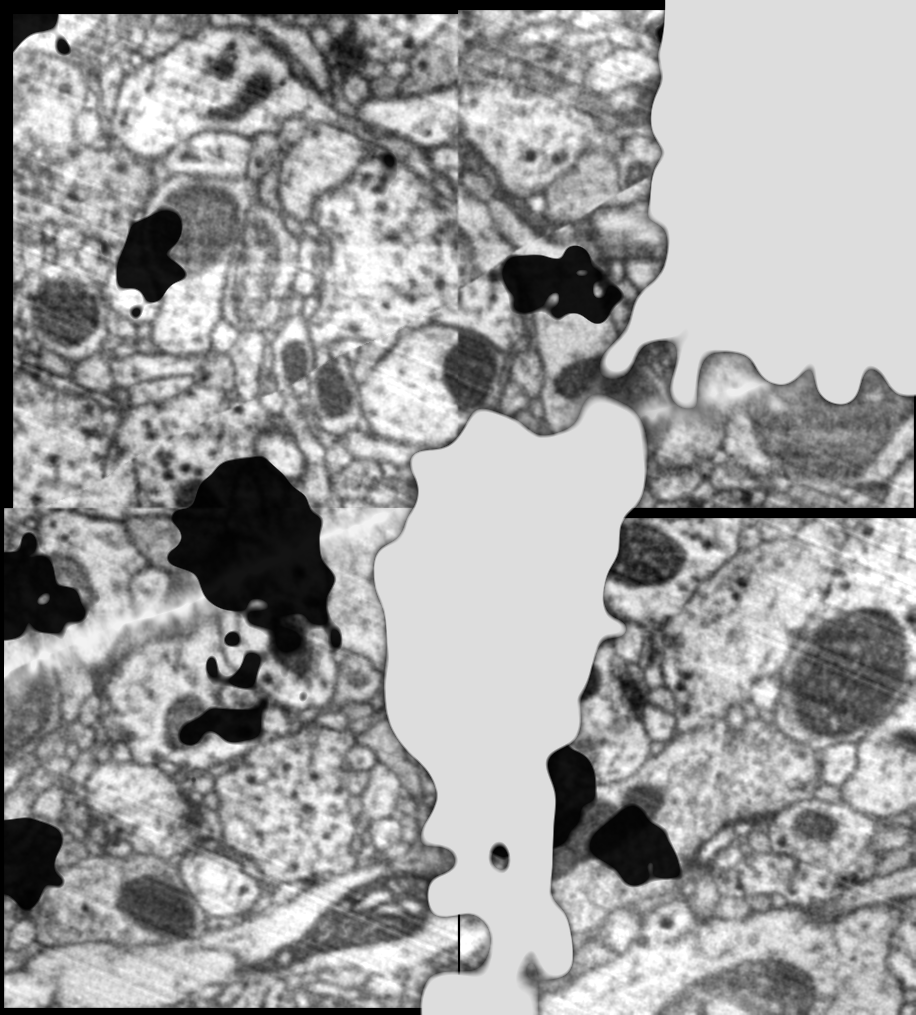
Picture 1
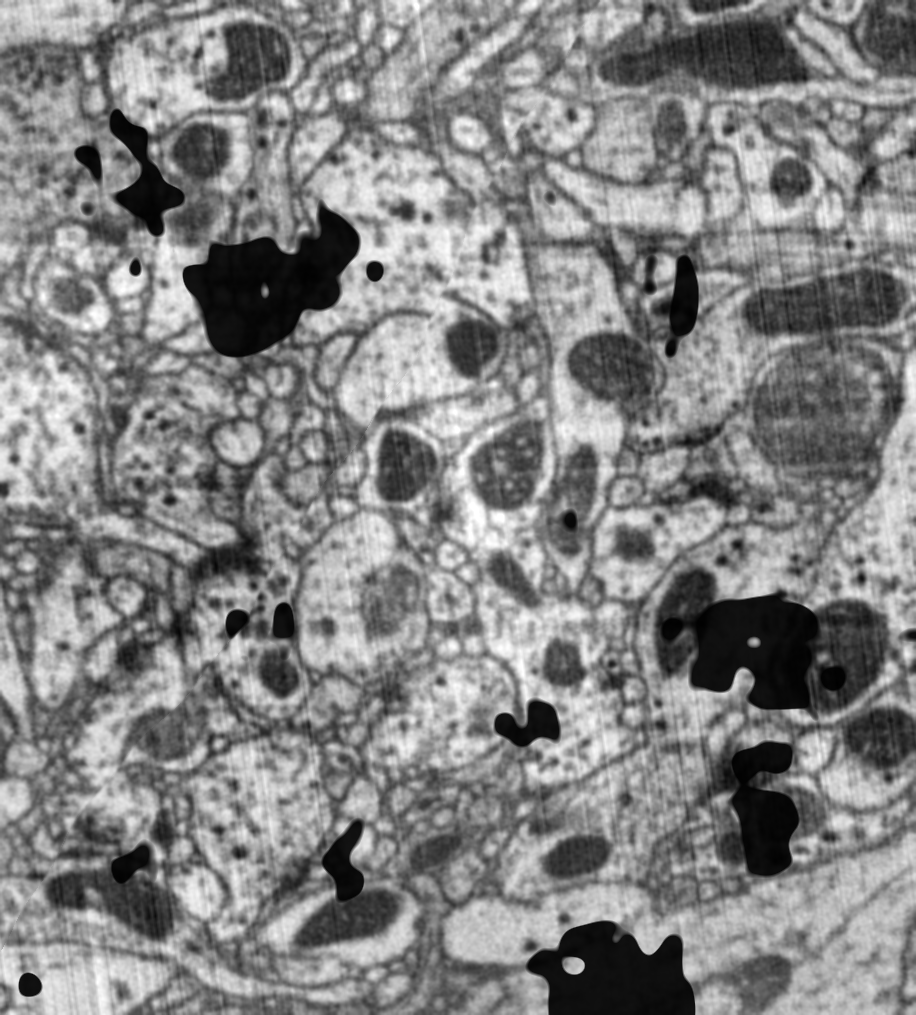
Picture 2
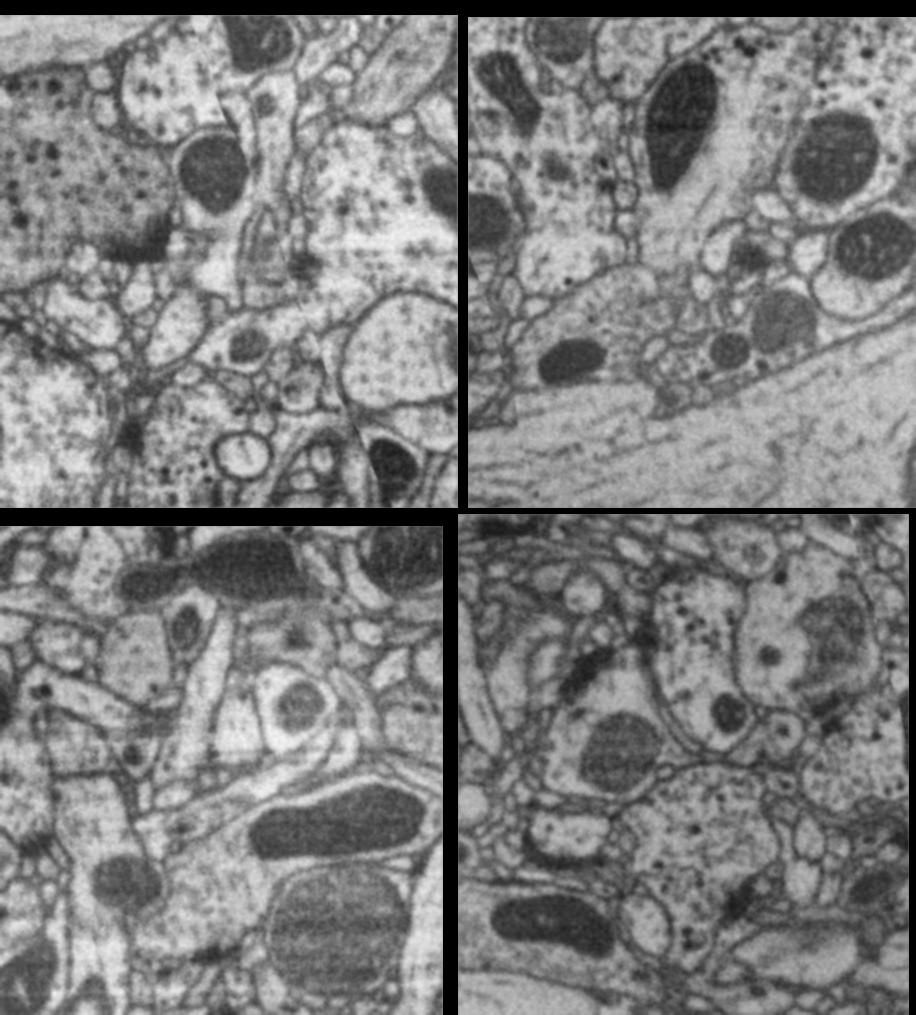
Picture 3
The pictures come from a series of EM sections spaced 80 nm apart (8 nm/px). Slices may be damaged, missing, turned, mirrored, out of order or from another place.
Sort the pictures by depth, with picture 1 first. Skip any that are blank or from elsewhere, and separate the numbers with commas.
1, 2, 3

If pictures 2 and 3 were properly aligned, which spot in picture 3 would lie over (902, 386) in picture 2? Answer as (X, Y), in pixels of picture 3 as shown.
(416, 907)

